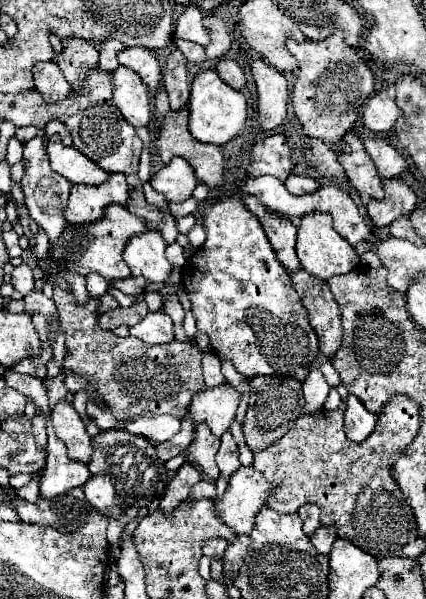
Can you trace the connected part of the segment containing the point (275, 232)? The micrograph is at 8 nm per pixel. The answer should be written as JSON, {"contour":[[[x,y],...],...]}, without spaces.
{"contour":[[[245,196],[243,198],[243,206],[249,208],[259,222],[263,222],[265,234],[271,242],[271,246],[275,248],[277,260],[285,266],[287,272],[297,272],[301,268],[299,258],[295,254],[295,236],[297,236],[297,228],[293,226],[291,220],[281,220],[279,216],[273,216],[273,212],[265,206],[261,206],[259,202],[255,202],[253,196]]]}

